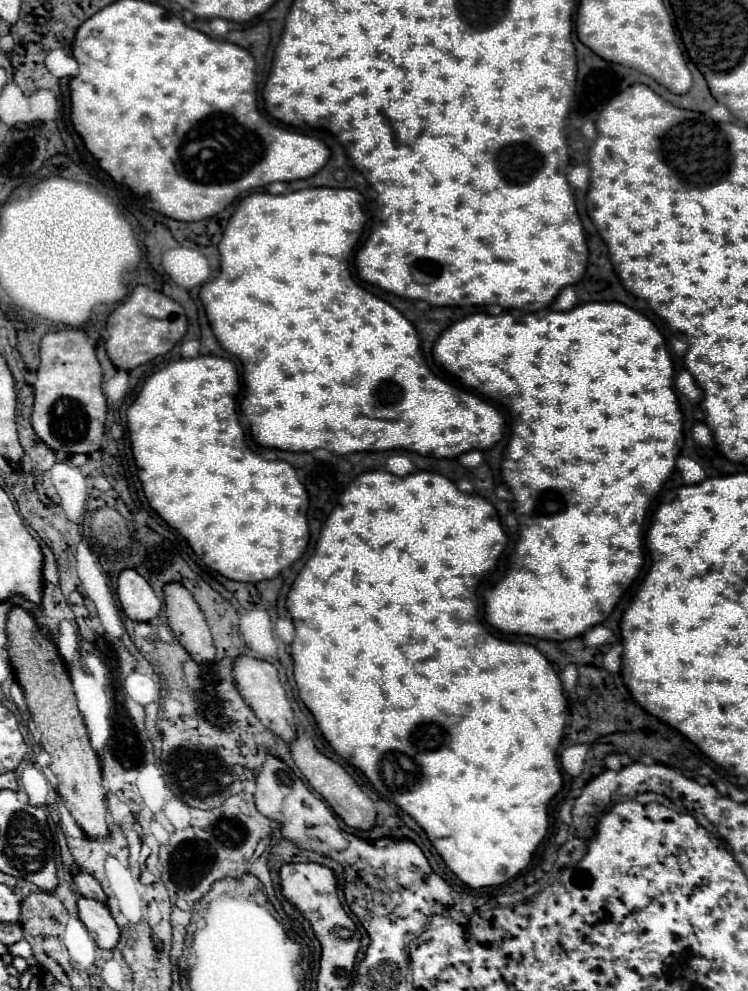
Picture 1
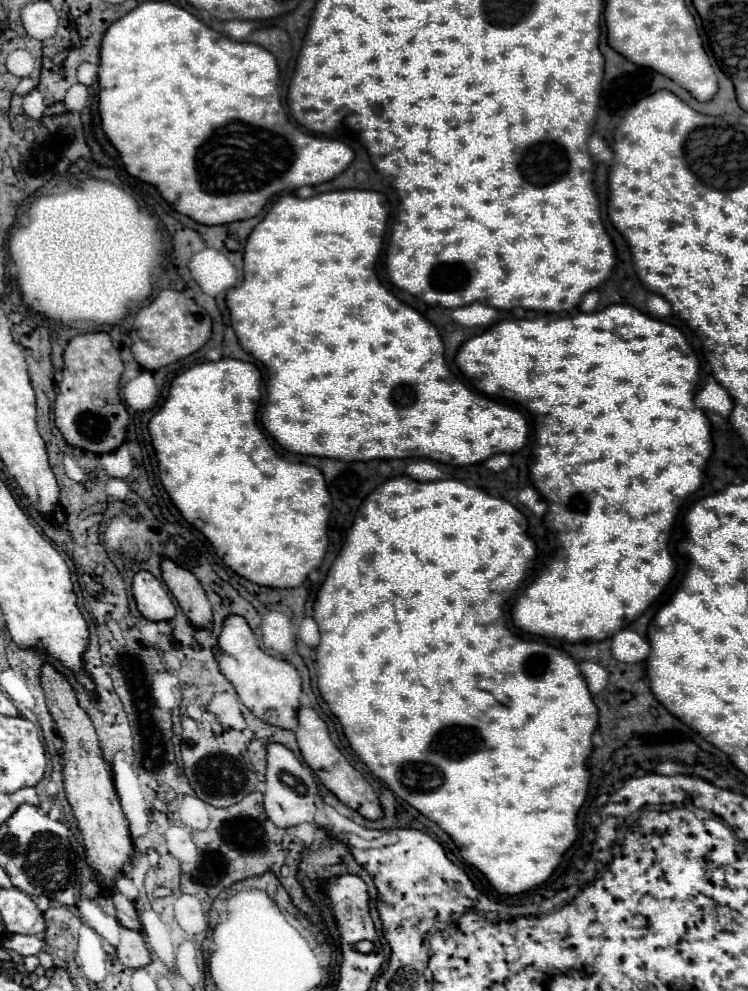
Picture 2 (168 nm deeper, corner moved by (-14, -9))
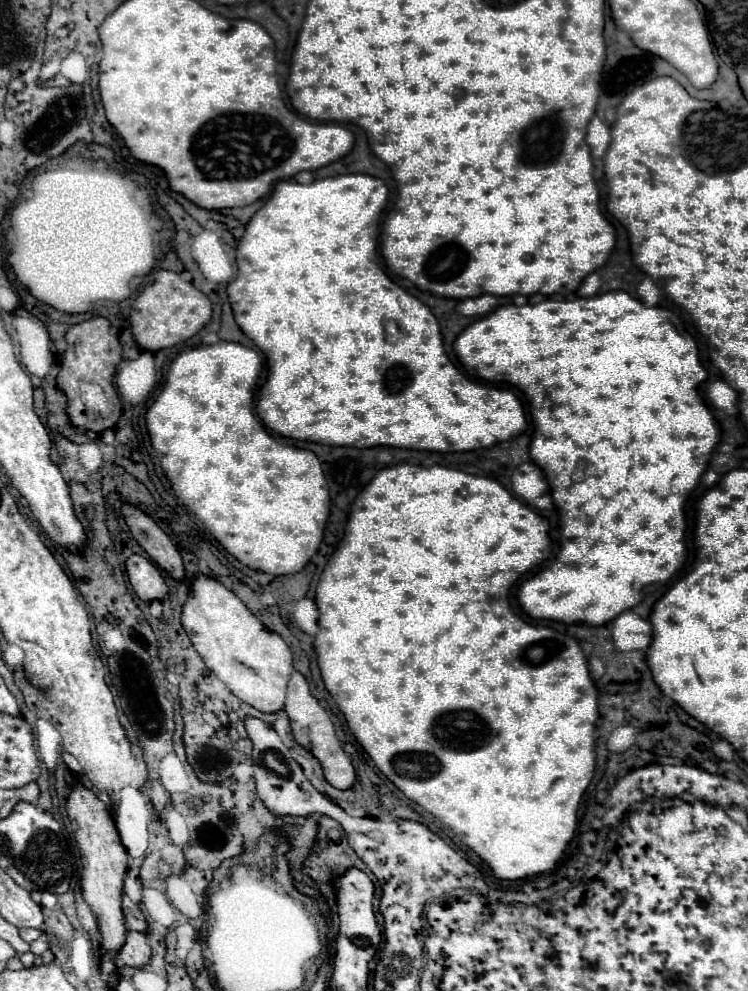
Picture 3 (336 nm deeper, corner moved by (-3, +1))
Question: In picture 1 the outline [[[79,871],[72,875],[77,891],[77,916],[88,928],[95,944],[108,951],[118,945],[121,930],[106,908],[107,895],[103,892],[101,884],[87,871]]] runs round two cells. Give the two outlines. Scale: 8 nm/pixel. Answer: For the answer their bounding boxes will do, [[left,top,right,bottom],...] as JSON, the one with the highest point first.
[[72,869,107,902],[76,894,121,951]]

